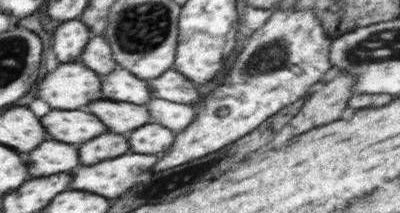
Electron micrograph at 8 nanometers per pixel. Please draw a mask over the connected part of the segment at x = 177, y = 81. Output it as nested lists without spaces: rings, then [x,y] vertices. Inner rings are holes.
[[[170,69],[161,77],[156,77],[148,82],[154,98],[191,105],[196,105],[201,100],[200,93],[196,88],[197,84],[176,69]]]

